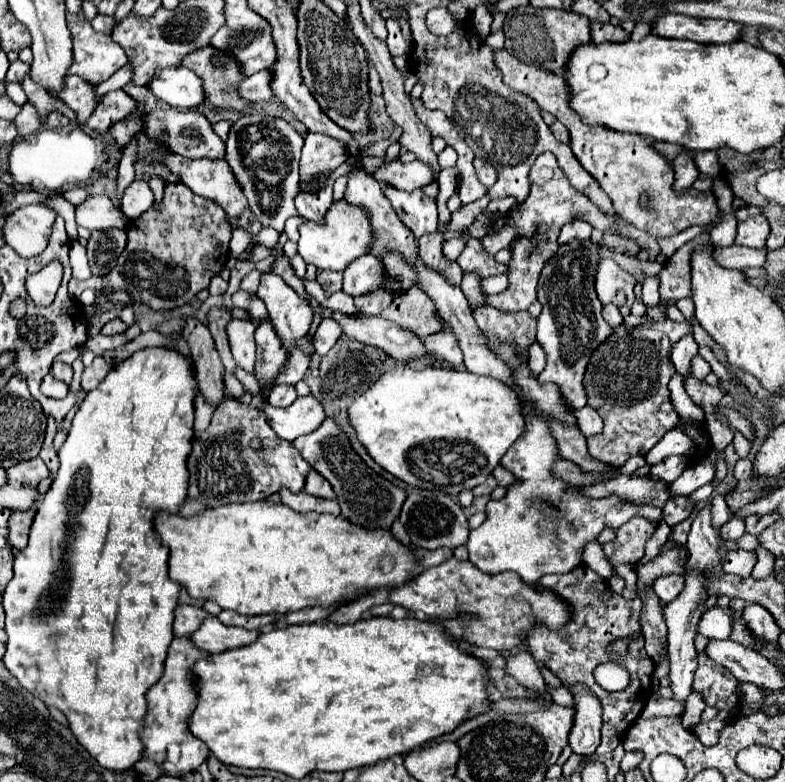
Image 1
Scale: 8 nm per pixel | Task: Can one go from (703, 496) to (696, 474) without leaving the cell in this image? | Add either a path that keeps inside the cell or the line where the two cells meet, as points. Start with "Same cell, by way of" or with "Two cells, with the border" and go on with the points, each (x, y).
Two cells, with the border (688, 497), (690, 493), (694, 493), (694, 491), (697, 491), (700, 487), (712, 482)

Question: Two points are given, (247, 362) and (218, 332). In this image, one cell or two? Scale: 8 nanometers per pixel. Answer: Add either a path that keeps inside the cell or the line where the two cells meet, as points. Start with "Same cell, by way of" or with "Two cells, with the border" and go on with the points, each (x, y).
Two cells, with the border (233, 319), (230, 321), (229, 327), (227, 328), (227, 332), (230, 340), (231, 352), (234, 356), (237, 367)

